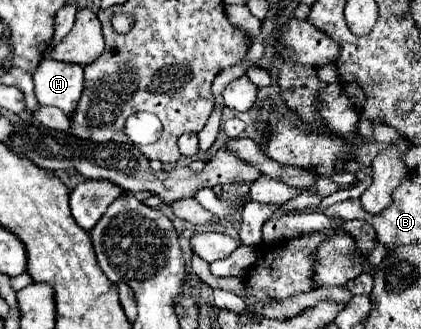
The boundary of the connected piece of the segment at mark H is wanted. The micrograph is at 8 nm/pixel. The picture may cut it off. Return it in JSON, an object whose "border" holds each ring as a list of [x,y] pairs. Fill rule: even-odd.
{"border":[[[45,57],[35,71],[35,95],[41,105],[55,105],[71,115],[83,91],[83,67]]]}

